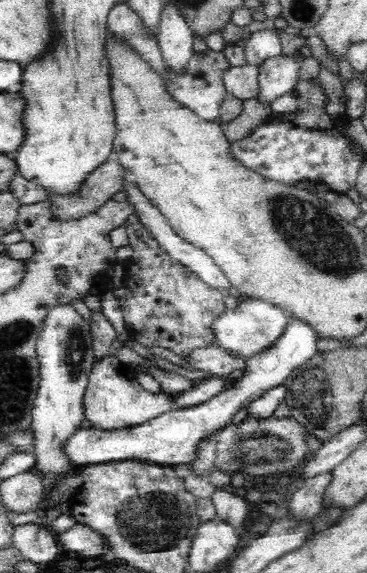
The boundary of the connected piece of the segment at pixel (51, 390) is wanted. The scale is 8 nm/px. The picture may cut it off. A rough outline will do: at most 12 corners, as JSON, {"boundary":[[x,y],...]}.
{"boundary":[[49,308],[36,339],[34,466],[52,485],[76,466],[63,440],[83,422],[90,324]]}

